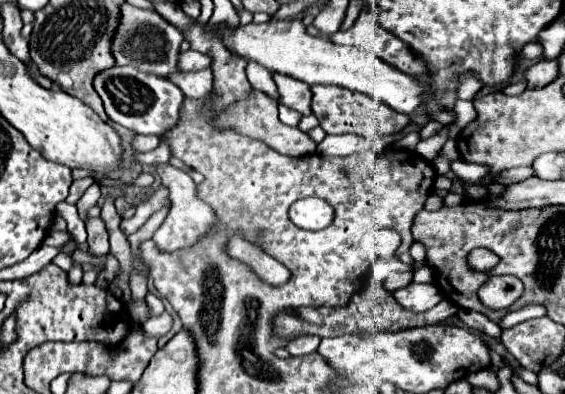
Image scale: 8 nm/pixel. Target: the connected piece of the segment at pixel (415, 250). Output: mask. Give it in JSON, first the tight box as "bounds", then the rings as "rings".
{"bounds":[409,243,427,271],"rings":[[[413,243],[413,247],[409,249],[409,253],[411,253],[411,257],[415,259],[415,261],[411,263],[411,271],[415,271],[415,269],[419,269],[421,265],[427,263],[427,261],[425,261],[425,247],[423,247],[421,243]]]}

